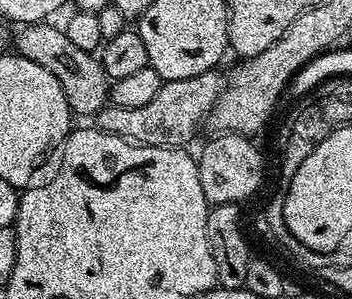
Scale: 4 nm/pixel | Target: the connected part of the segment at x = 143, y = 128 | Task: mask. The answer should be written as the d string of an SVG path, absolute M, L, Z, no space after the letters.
M218 69L206 70L201 76L189 76L185 80L164 82L162 88L141 108L121 108L106 105L94 115L96 127L113 136L121 136L126 142L136 142L138 146L169 146L183 148L207 120L207 114L213 108L217 96L225 85L224 75Z

